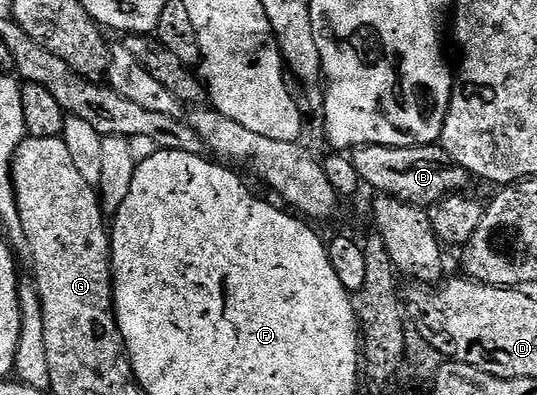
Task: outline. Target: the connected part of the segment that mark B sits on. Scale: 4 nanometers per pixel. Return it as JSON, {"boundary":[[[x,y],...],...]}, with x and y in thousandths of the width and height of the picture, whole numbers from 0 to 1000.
{"boundary":[[[678,365],[672,375],[655,377],[654,403],[674,468],[687,473],[689,466],[696,489],[736,496],[786,522],[818,511],[818,501],[844,486],[872,478],[877,461],[877,443],[868,425],[842,405],[827,375],[804,365],[778,375]]]}

